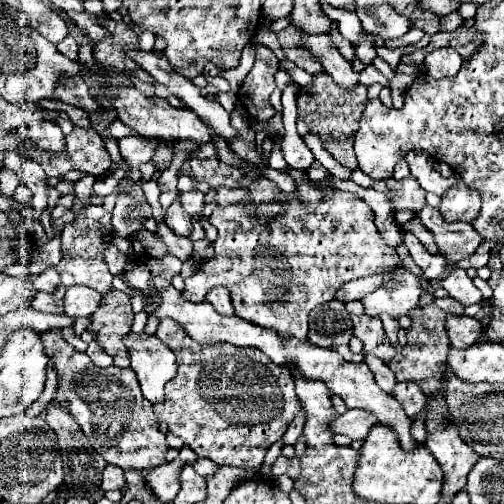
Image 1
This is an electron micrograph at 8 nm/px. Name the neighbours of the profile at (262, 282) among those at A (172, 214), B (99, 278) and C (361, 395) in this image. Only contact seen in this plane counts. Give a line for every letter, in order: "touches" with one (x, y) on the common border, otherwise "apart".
A: apart
B: apart
C: touches (268, 328)

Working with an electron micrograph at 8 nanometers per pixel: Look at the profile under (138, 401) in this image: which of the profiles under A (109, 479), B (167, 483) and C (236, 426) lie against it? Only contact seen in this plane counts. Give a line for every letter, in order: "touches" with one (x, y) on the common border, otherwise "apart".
A: touches (119, 467)
B: touches (164, 462)
C: touches (154, 415)

